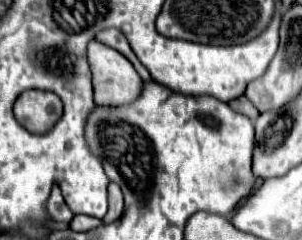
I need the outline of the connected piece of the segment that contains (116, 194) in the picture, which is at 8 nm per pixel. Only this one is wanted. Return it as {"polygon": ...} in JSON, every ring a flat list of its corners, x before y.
{"polygon":[[109,183,109,211,107,211,107,215,103,219,105,219,105,223,113,223,113,221,117,221,121,217,121,213,123,213,121,189,119,189,119,185]]}

